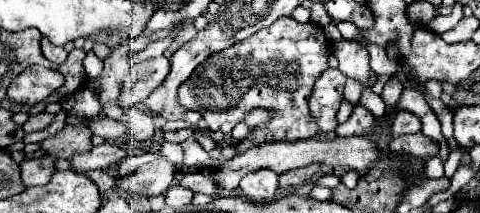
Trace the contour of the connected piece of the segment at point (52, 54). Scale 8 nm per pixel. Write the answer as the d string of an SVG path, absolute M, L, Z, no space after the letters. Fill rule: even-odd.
M42 38L42 54L44 54L50 62L56 62L56 64L64 62L66 56L68 56L68 52L66 52L62 46L54 46L54 44L50 44L48 38Z

